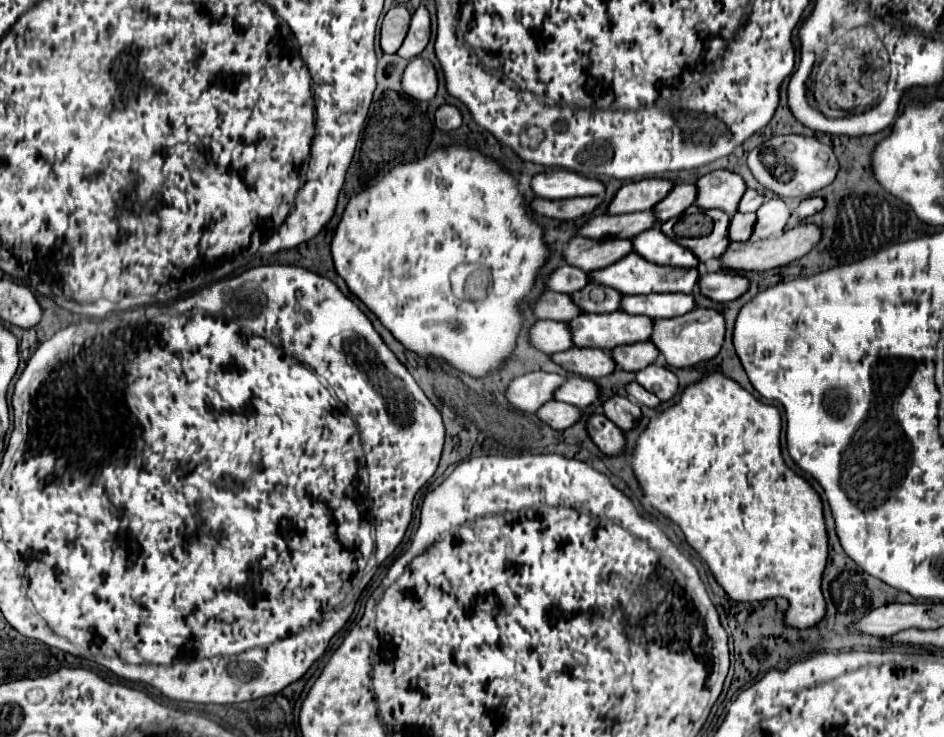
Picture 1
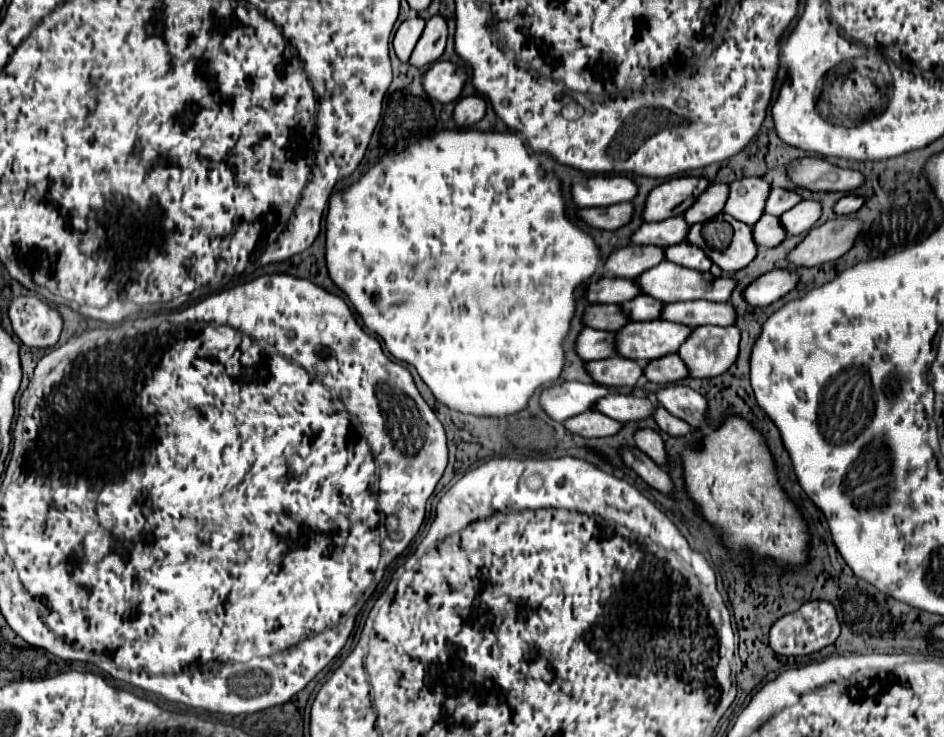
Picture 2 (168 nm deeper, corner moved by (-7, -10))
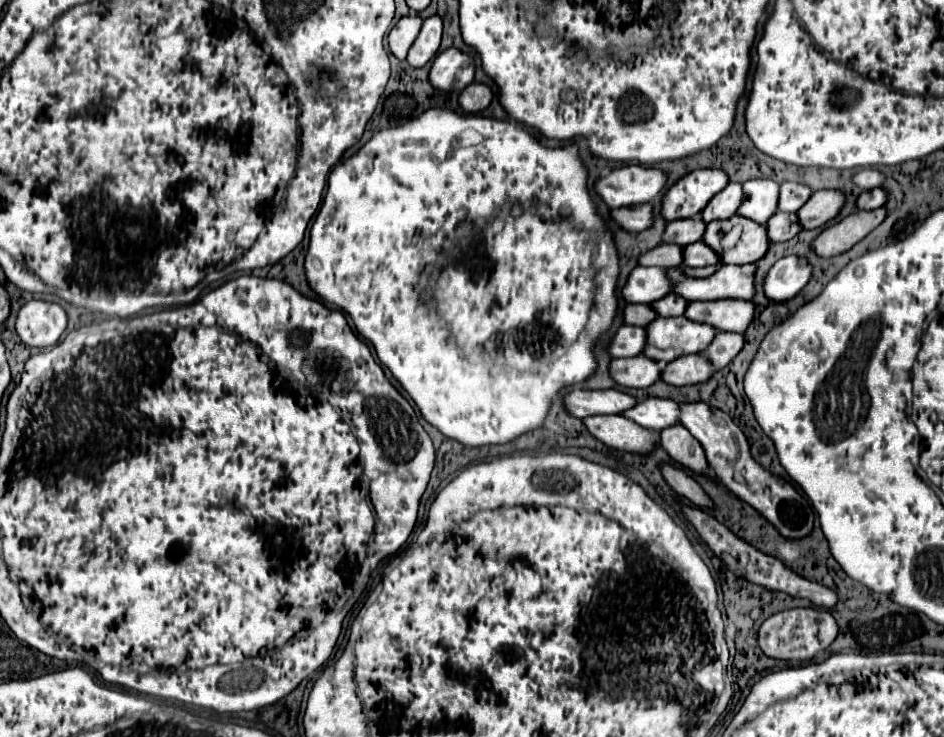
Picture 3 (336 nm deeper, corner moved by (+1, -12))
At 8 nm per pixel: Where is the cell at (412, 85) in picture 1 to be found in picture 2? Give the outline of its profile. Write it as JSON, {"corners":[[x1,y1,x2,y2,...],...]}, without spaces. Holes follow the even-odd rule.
{"corners":[[439,60,425,74,423,88,437,102,443,102,443,104,453,102,461,94,463,86,467,82,467,76,469,76,467,66,457,66,453,62]]}

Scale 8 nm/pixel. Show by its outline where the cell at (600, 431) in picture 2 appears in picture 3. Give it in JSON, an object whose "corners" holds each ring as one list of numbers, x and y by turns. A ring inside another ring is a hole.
{"corners":[[589,416,583,420,591,436,601,440,609,448,629,450,637,454,647,454,657,444,657,434,641,428,639,424,623,416]]}

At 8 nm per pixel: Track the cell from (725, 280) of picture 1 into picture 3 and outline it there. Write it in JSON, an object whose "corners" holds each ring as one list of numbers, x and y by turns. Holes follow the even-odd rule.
{"corners":[[797,256,781,258,765,276,763,292,773,302,785,302,793,298,811,278,811,266,799,264]]}

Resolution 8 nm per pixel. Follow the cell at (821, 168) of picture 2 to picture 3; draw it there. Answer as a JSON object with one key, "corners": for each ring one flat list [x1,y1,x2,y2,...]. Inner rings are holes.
{"corners":[[861,170,853,176,853,184,859,186,861,190,877,188,877,186,881,186,881,180,883,180,883,174,877,170]]}

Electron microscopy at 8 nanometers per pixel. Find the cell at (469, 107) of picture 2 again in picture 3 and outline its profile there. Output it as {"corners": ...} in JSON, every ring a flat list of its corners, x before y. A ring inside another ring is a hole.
{"corners":[[469,84,461,94,459,94,459,108,465,114,477,114,489,106,493,98,493,92,483,86,483,84]]}

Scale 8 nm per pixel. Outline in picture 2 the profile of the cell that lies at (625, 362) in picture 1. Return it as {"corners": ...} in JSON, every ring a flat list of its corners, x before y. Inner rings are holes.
{"corners":[[669,354,665,358,651,360,645,366,645,376,655,384,675,384,689,376,685,362,677,354]]}

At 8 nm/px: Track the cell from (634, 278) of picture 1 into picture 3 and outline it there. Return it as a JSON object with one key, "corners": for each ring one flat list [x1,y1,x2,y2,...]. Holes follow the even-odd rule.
{"corners":[[755,264,745,266,721,266,709,278,685,276,681,268,667,270,671,292,693,302,693,300,721,300,721,298,745,298,753,296]]}

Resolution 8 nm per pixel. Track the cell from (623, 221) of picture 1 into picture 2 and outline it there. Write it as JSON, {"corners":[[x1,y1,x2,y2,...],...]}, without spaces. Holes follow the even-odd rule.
{"corners":[[673,216,661,222,647,222,635,234,635,244,653,244,653,246,675,246,685,242,685,234,689,234,689,224,683,216]]}

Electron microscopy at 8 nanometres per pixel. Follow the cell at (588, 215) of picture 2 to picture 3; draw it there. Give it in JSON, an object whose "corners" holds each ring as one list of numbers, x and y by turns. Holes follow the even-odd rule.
{"corners":[[635,204,611,210,611,220,627,232,641,232,651,226,651,204]]}

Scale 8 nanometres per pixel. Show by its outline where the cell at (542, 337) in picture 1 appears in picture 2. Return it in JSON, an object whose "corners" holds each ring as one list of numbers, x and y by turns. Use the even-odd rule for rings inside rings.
{"corners":[[585,328,577,338,577,354,583,360,601,360,617,354,615,332]]}

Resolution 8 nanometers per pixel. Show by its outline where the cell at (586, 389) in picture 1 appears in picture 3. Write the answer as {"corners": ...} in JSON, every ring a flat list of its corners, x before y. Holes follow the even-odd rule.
{"corners":[[653,396,645,398,645,400,637,402,633,408,625,410,623,416,647,430,653,430,653,432,659,432,667,426,679,424,677,402,665,400,665,398,653,398]]}

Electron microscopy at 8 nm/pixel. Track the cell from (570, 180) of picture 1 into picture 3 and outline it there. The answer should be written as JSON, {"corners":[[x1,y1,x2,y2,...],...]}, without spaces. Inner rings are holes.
{"corners":[[623,166,595,182,595,192,609,208,649,202,665,186,667,174,655,168]]}

